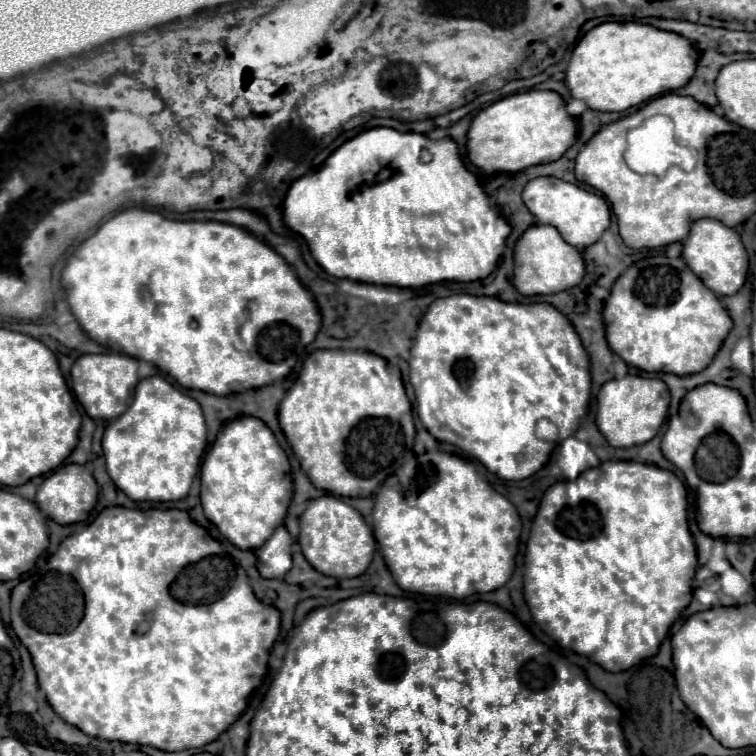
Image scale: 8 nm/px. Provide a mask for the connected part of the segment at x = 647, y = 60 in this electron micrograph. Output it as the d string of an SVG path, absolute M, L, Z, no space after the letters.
M604 22L592 28L574 48L566 70L566 84L570 94L578 100L584 100L592 110L624 112L632 106L684 86L684 82L692 78L692 70L696 70L696 58L700 58L700 50L688 38L676 32L660 30L640 22Z

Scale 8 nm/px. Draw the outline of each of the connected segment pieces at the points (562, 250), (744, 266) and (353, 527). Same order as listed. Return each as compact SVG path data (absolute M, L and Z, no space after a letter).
M530 226L522 238L516 242L516 270L514 270L514 286L524 296L536 294L556 294L568 290L582 282L586 272L584 258L578 248L564 242L560 232L554 226Z
M700 218L692 224L690 236L684 242L682 258L688 262L690 270L700 276L700 280L718 296L730 296L736 294L748 274L748 254L740 242L740 236L736 230L724 226L720 220L714 218Z
M320 496L308 502L308 508L300 516L300 548L306 560L322 574L334 578L356 578L372 562L376 540L372 528L366 524L362 514L338 500L336 496Z

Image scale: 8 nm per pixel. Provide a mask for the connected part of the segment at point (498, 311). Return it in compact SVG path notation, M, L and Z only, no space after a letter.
M470 294L438 298L430 304L418 326L408 364L410 384L416 392L418 418L424 428L436 440L458 446L464 454L486 466L488 472L494 472L502 480L520 480L536 474L548 462L554 444L538 440L534 436L534 426L554 422L560 438L568 438L578 430L590 398L588 354L582 346L580 372L580 338L572 324L550 304L510 304L494 296Z

